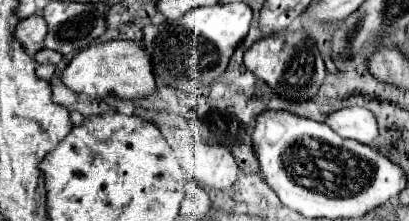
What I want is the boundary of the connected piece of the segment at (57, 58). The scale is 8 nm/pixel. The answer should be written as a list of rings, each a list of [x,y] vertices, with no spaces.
[[[43,48],[43,50],[39,50],[37,54],[33,54],[33,60],[37,62],[37,64],[59,64],[61,62],[61,54],[59,52],[53,52],[53,50],[47,50],[47,48]]]

